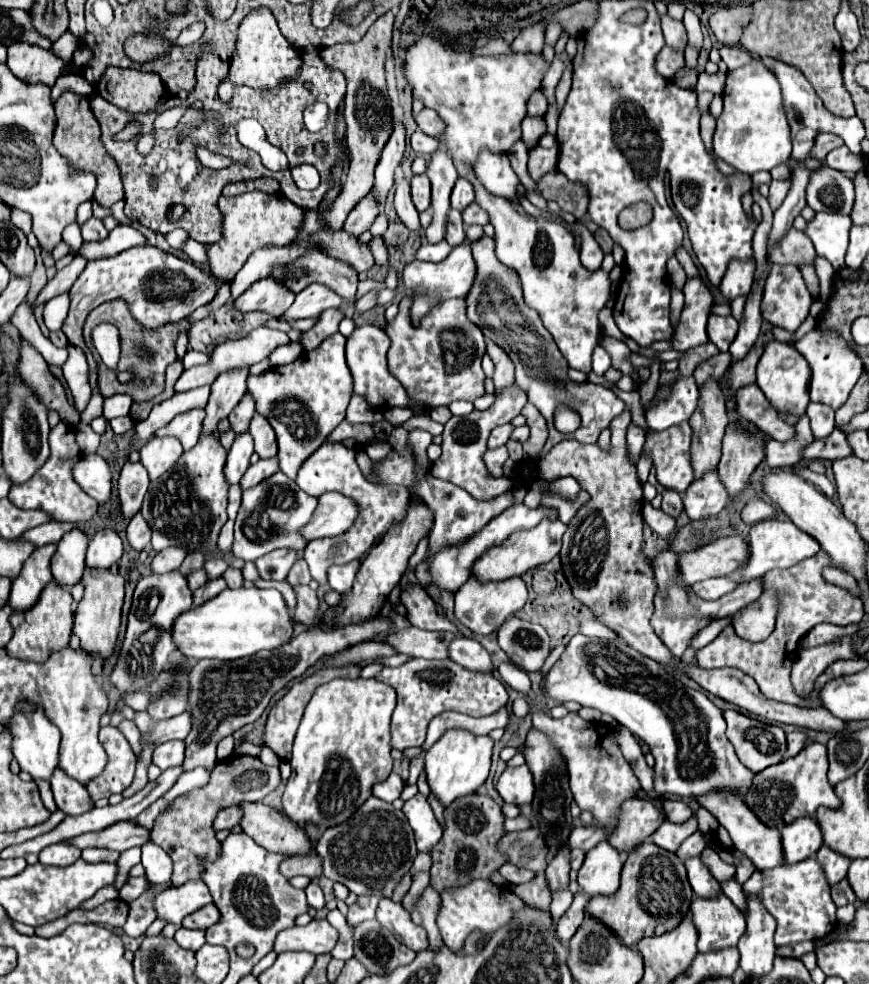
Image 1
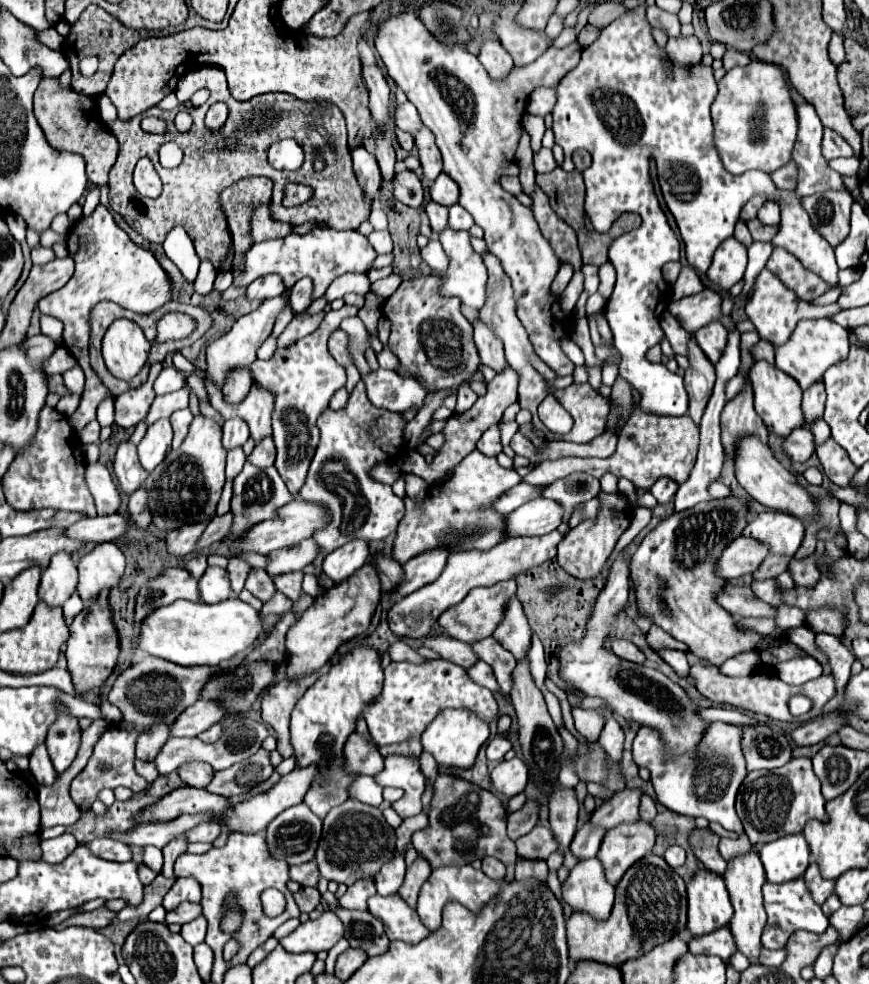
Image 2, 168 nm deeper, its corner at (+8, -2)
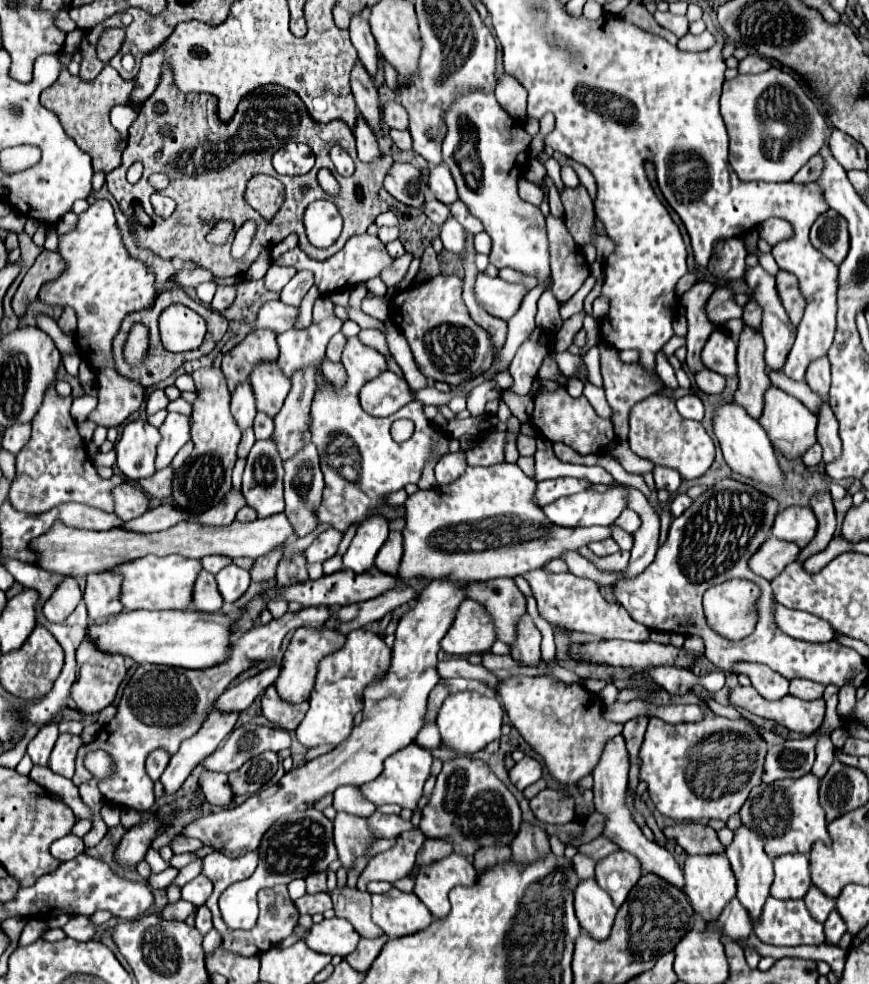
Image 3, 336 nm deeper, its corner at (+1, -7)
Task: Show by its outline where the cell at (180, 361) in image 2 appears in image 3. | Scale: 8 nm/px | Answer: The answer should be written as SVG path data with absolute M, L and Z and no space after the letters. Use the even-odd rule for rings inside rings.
M199 368L191 376L199 390L191 414L191 438L195 442L195 450L191 452L187 462L179 470L175 470L171 496L173 506L177 506L179 510L201 514L211 506L217 506L225 498L227 490L231 490L231 470L237 460L237 444L241 440L241 430L237 428L235 418L231 418L229 412L231 394L227 390L223 372L219 368Z

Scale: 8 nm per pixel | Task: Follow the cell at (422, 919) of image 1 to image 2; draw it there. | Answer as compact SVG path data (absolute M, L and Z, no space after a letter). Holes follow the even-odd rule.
M418 855L418 859L406 869L406 879L402 883L402 887L398 889L400 897L410 905L416 907L416 899L418 899L418 891L422 887L422 883L430 877L432 867L428 865L428 861L424 861L424 857Z

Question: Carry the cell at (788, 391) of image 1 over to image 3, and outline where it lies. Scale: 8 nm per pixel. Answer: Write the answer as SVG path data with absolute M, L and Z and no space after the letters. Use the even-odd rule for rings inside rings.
M769 386L769 390L765 392L765 408L763 408L763 414L759 418L759 424L769 434L775 450L783 452L787 458L801 456L807 448L811 448L817 442L817 438L815 438L817 416L811 414L801 400L789 396L787 392L783 392L777 386Z

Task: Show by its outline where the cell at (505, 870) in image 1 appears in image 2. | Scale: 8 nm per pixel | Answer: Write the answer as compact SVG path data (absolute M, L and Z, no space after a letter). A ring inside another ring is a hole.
M484 857L482 871L484 871L484 875L488 875L494 881L502 881L506 875L506 865L502 861L498 861L496 857Z

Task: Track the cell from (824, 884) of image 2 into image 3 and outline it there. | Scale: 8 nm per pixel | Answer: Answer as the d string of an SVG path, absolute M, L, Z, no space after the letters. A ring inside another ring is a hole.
M815 886L809 888L809 892L807 892L807 896L805 896L803 900L805 900L807 908L811 910L813 918L819 920L819 922L825 922L827 916L829 916L829 912L835 908L835 900L829 898L829 896L825 896L825 894L823 894L819 888L815 888Z

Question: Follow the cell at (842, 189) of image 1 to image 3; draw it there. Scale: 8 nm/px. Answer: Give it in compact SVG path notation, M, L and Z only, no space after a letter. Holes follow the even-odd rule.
M829 208L811 226L811 244L829 260L841 264L849 252L847 220Z

